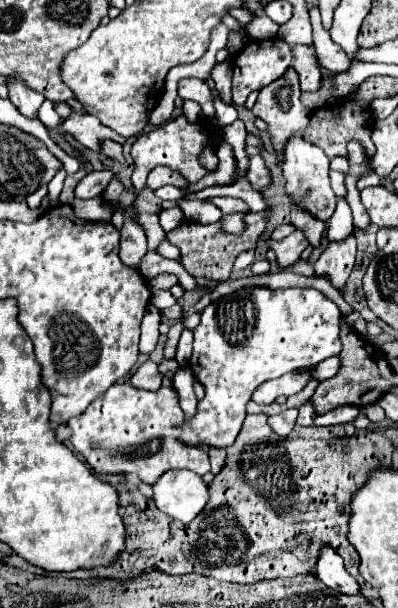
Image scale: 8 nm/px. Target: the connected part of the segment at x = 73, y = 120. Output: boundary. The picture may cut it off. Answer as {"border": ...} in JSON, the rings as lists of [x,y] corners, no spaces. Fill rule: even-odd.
{"border":[[[73,110],[61,124],[63,132],[73,136],[79,144],[93,152],[101,152],[101,144],[105,140],[113,140],[117,144],[125,144],[127,138],[119,136],[117,132],[111,132],[107,126],[103,126],[95,116]]]}

